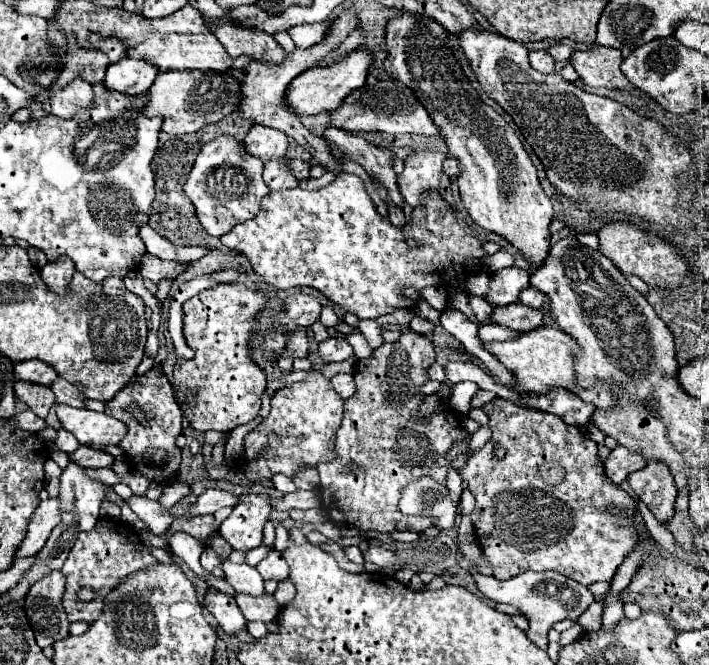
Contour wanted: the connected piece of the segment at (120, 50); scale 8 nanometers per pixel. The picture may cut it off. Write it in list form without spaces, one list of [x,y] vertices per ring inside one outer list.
[[[90,38],[90,42],[104,54],[108,54],[110,62],[118,62],[126,56],[126,48],[116,40],[116,38],[106,38],[106,40],[100,40],[100,38]]]

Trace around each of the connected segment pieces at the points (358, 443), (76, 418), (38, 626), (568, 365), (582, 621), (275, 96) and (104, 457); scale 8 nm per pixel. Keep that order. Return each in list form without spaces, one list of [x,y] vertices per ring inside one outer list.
[[[410,328],[402,330],[398,342],[382,344],[370,358],[358,362],[354,372],[356,394],[344,402],[344,420],[336,438],[338,458],[332,464],[318,466],[324,510],[336,524],[384,534],[396,530],[396,520],[408,522],[416,532],[432,526],[430,518],[406,518],[398,514],[398,494],[406,482],[428,474],[446,484],[446,450],[466,434],[452,410],[444,410],[438,418],[430,418],[430,422],[416,420],[416,410],[424,398],[418,394],[418,386],[428,382],[426,370],[432,362],[432,342]]]
[[[56,406],[56,416],[64,430],[76,436],[80,444],[112,444],[116,446],[124,434],[126,424],[114,420],[110,414],[92,412],[86,408],[72,408],[72,406]]]
[[[52,572],[36,582],[26,596],[26,614],[40,648],[48,648],[68,636],[66,612],[62,610],[62,594],[62,572]]]
[[[540,326],[536,330],[524,332],[514,340],[504,342],[484,342],[484,348],[494,354],[518,380],[516,386],[510,386],[516,392],[530,392],[530,394],[544,394],[546,390],[558,386],[566,390],[578,390],[578,396],[598,408],[610,408],[614,406],[614,396],[610,394],[610,388],[606,384],[596,384],[592,390],[582,390],[576,382],[576,370],[572,364],[572,356],[578,352],[576,342],[562,334],[558,328],[552,326]]]
[[[604,600],[600,602],[594,602],[586,614],[582,614],[578,618],[578,624],[586,630],[586,632],[592,632],[592,630],[598,630],[600,628],[600,622],[602,622],[602,610],[604,610]]]
[[[342,12],[340,18],[330,24],[330,30],[328,30],[328,36],[324,38],[324,42],[308,48],[308,50],[294,50],[294,54],[288,54],[286,56],[286,62],[282,64],[264,64],[264,62],[250,62],[244,70],[244,80],[242,80],[242,100],[240,100],[240,106],[238,106],[238,112],[244,120],[250,120],[252,124],[262,124],[262,126],[268,126],[268,128],[274,128],[274,130],[282,130],[284,134],[290,134],[294,136],[294,140],[304,146],[312,158],[318,160],[320,166],[324,166],[328,172],[332,174],[340,174],[342,172],[342,162],[336,160],[328,148],[328,142],[324,138],[318,138],[314,136],[312,132],[308,132],[300,118],[294,116],[294,112],[290,112],[290,108],[286,106],[284,102],[284,92],[286,92],[286,86],[298,76],[302,74],[304,70],[308,70],[312,64],[316,64],[320,58],[324,58],[328,52],[332,52],[354,28],[358,26],[356,18],[352,12]]]
[[[80,446],[76,452],[68,454],[70,462],[84,466],[84,468],[110,468],[114,462],[114,456],[100,452],[100,450],[92,450],[88,446]]]

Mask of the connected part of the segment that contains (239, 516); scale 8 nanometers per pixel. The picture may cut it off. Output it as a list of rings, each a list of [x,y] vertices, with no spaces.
[[[244,494],[244,500],[222,522],[220,536],[234,548],[248,552],[262,544],[262,530],[270,514],[266,494]]]

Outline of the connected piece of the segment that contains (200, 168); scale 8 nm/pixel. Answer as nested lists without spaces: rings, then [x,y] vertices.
[[[218,136],[216,140],[202,146],[184,184],[184,192],[192,200],[196,216],[210,236],[220,238],[220,234],[228,234],[228,230],[232,230],[238,222],[250,220],[258,214],[262,198],[270,194],[262,180],[262,168],[264,164],[258,162],[258,158],[246,154],[242,144],[232,136]]]

